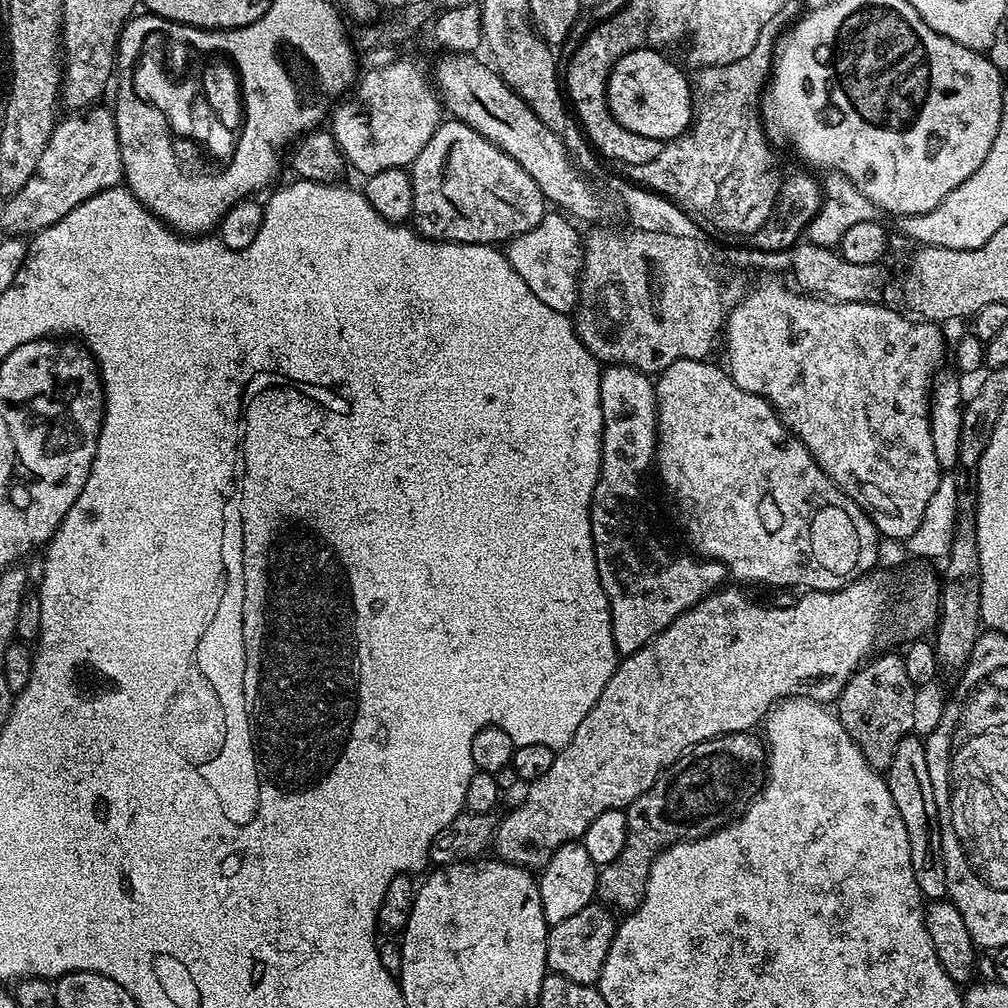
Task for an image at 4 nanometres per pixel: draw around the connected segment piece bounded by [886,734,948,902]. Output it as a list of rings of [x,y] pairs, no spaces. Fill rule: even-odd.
[[[916,734],[903,736],[894,750],[894,762],[886,769],[888,789],[906,822],[906,834],[910,838],[910,862],[914,866],[914,878],[925,901],[943,900],[948,895],[946,862],[942,854],[942,829],[938,809],[934,802],[934,786],[930,786],[930,766],[926,766],[925,741]]]

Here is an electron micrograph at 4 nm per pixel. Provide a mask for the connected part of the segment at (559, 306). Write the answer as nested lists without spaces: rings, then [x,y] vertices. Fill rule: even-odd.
[[[549,211],[526,234],[518,234],[507,241],[506,255],[510,266],[522,274],[522,282],[550,306],[550,310],[571,313],[580,298],[580,269],[584,267],[584,245],[582,232],[575,228],[567,215],[559,211]],[[560,215],[560,216],[559,216]],[[572,224],[573,225],[572,225]]]

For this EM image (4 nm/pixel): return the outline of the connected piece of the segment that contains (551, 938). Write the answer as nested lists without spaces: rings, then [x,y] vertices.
[[[593,902],[578,910],[578,914],[566,918],[566,922],[551,925],[546,942],[549,969],[557,976],[570,978],[572,982],[595,985],[606,962],[606,954],[610,954],[610,946],[614,942],[614,934],[618,927],[617,917],[612,915],[614,912],[611,907]]]

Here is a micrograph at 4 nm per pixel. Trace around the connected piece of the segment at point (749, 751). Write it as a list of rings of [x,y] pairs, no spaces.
[[[731,732],[683,752],[650,790],[628,805],[626,846],[614,862],[599,869],[597,897],[613,909],[621,908],[621,913],[634,911],[644,901],[650,870],[660,853],[672,844],[709,836],[737,820],[752,805],[765,780],[766,748],[752,732]]]

